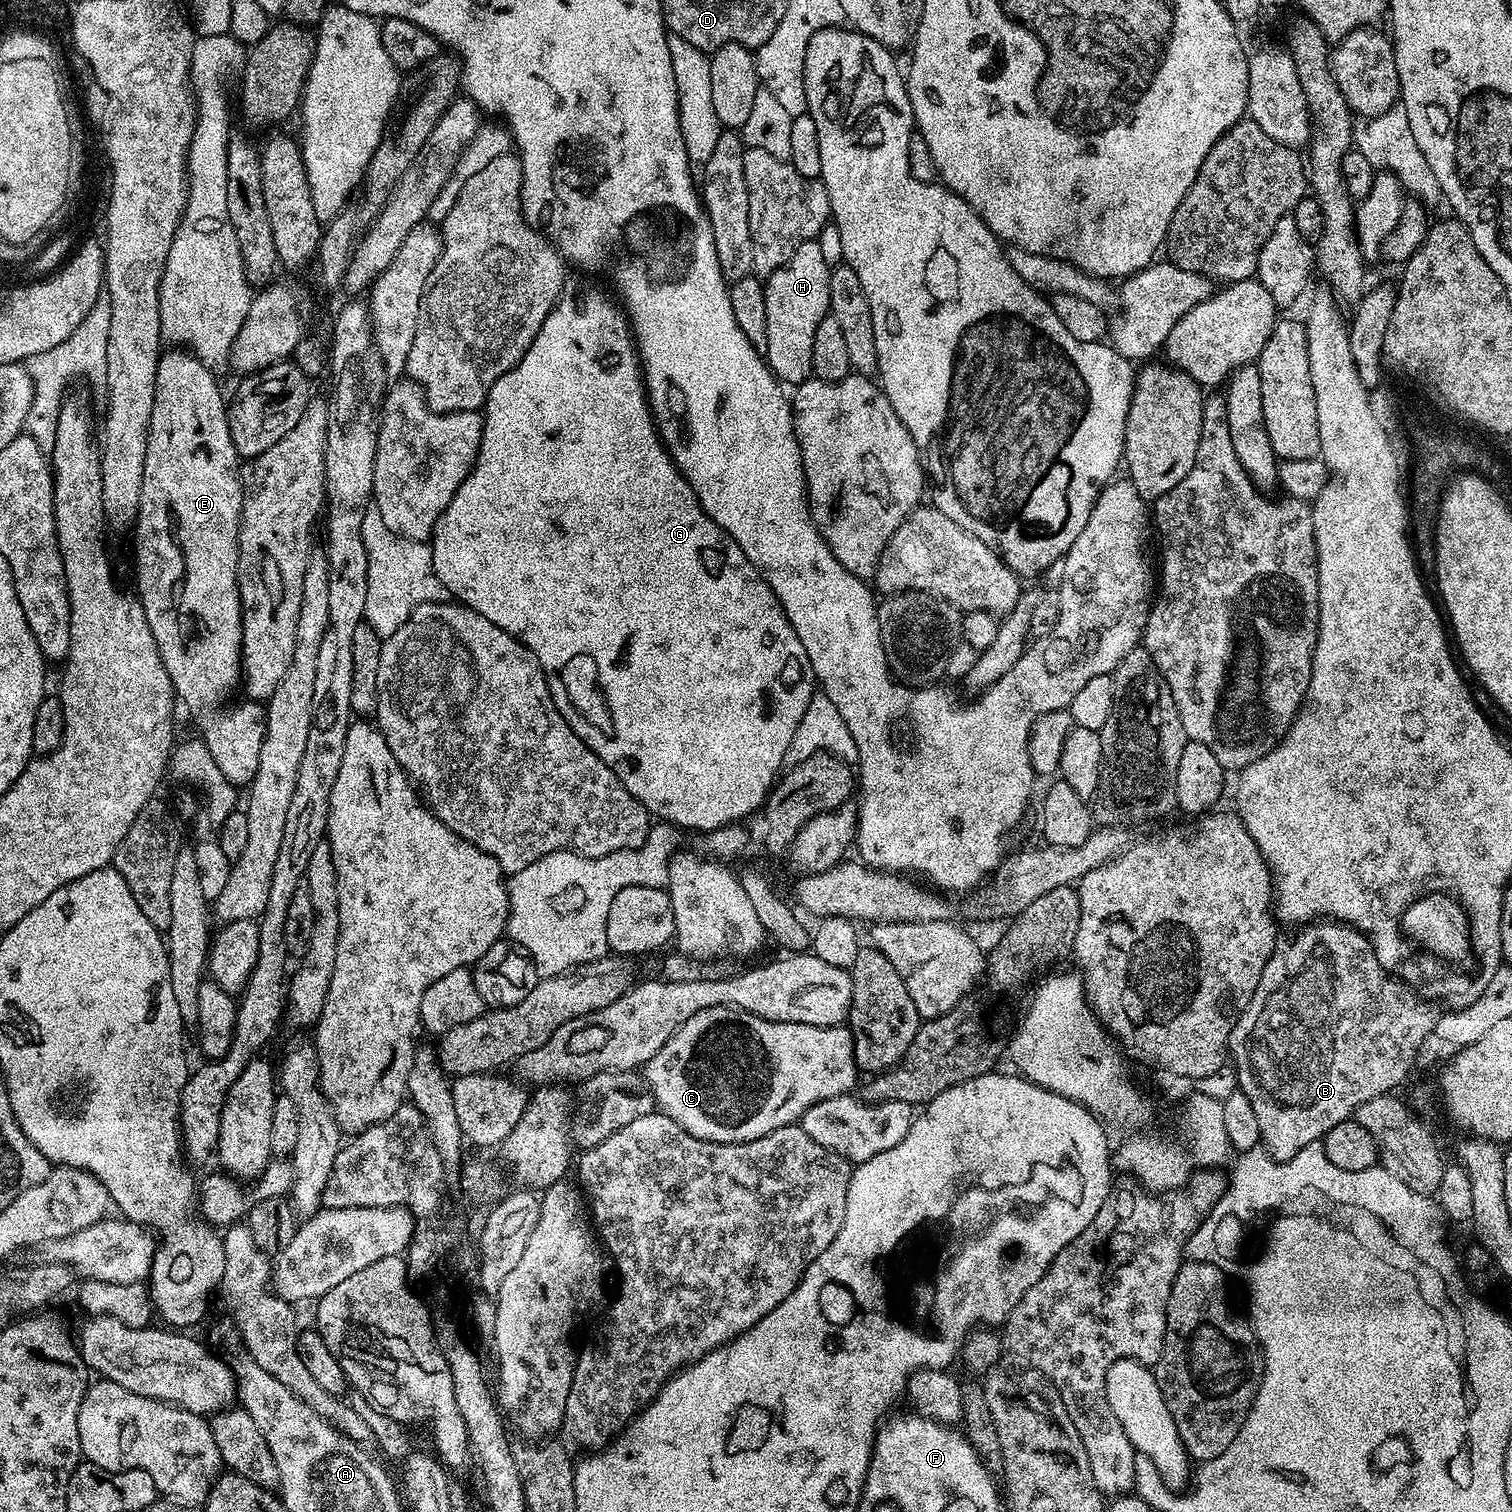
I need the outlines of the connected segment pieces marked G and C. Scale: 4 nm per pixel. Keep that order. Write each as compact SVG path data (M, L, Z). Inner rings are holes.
M584 288L581 292L570 292L561 295L557 300L556 305L550 310L546 322L542 322L534 342L526 350L524 357L510 371L502 374L498 378L498 382L494 382L490 386L488 398L484 401L482 409L484 433L476 455L476 465L472 468L471 474L462 482L462 486L458 486L454 498L450 498L450 506L446 506L446 510L440 515L435 528L432 529L430 537L432 565L437 578L445 584L451 595L452 592L456 595L453 597L459 598L478 614L490 618L490 622L494 622L494 626L506 630L515 640L523 642L536 655L542 670L548 675L550 692L558 710L566 718L566 722L576 731L578 738L582 738L582 742L586 742L586 746L590 746L590 750L594 750L594 754L598 754L598 758L602 758L602 762L606 762L606 766L610 766L610 770L614 770L614 774L620 779L622 786L626 786L626 790L630 790L630 794L634 794L634 798L638 798L638 802L642 802L642 806L648 813L655 819L657 816L660 820L669 820L670 823L677 824L680 828L697 828L701 834L707 834L716 828L724 828L727 824L747 821L747 816L751 812L759 813L762 805L767 801L768 793L772 791L785 767L787 748L794 738L798 724L802 720L802 714L805 713L807 703L810 702L814 691L810 658L806 658L806 646L802 646L798 634L794 634L774 590L770 590L770 586L760 577L758 569L749 562L746 554L742 554L738 542L734 542L734 538L726 535L704 513L690 482L676 469L670 454L664 448L663 442L660 441L660 433L657 432L652 419L652 410L648 407L640 358L636 354L627 316L624 315L618 307L617 301L611 295L608 297L606 293L599 292L596 288Z
M710 1006L706 1010L698 1010L698 1014L694 1014L669 1038L666 1046L662 1046L662 1050L658 1050L658 1054L654 1054L654 1058L650 1058L648 1063L643 1065L642 1075L648 1082L648 1089L654 1094L657 1109L665 1116L669 1116L674 1122L678 1122L678 1126L682 1126L687 1132L694 1134L694 1138L713 1140L719 1144L741 1144L742 1142L750 1142L754 1138L762 1138L766 1134L770 1134L770 1130L778 1130L787 1124L797 1123L803 1117L804 1112L810 1110L810 1106L814 1106L826 1098L851 1093L852 1087L856 1084L858 1069L856 1067L854 1040L847 1027L823 1028L822 1026L806 1026L805 1024L791 1024L790 1022L774 1022L750 1014L741 1008Z

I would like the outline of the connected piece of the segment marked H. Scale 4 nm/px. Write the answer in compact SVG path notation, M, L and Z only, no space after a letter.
M819 239L802 242L798 250L774 274L763 281L764 297L766 298L766 353L768 369L776 375L781 385L799 386L812 376L810 357L814 350L814 333L818 331L818 322L830 314L830 265L822 254Z

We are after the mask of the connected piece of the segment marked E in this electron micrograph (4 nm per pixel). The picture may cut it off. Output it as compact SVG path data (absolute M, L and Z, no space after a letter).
M188 350L165 351L160 361L156 363L156 393L154 394L154 410L150 414L150 426L148 427L148 445L146 446L146 466L142 478L142 490L140 491L140 512L136 515L134 531L136 531L136 589L142 610L146 614L146 622L154 634L154 642L160 651L162 662L166 666L166 674L172 679L172 690L177 697L184 699L184 704L192 708L196 720L200 723L199 735L203 744L209 747L211 758L217 764L222 774L231 783L237 786L251 785L258 770L258 756L262 754L262 742L264 741L264 723L266 712L259 703L247 702L237 708L220 708L228 700L228 695L236 688L236 683L242 680L242 645L244 642L244 610L240 607L240 587L238 586L238 546L240 545L240 511L244 501L244 486L241 473L236 473L238 457L236 447L230 438L230 426L228 425L228 410L226 396L220 393L216 380L212 377L213 369L199 356Z

